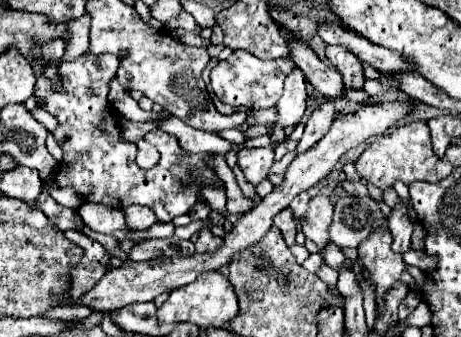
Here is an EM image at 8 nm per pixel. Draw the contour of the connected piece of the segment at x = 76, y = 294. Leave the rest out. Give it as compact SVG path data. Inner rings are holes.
M68 230L66 238L72 240L74 244L78 244L83 250L82 260L76 266L74 276L72 276L72 280L74 280L72 282L72 298L80 298L110 270L112 256L100 242L88 238L86 234L82 234L78 230Z

